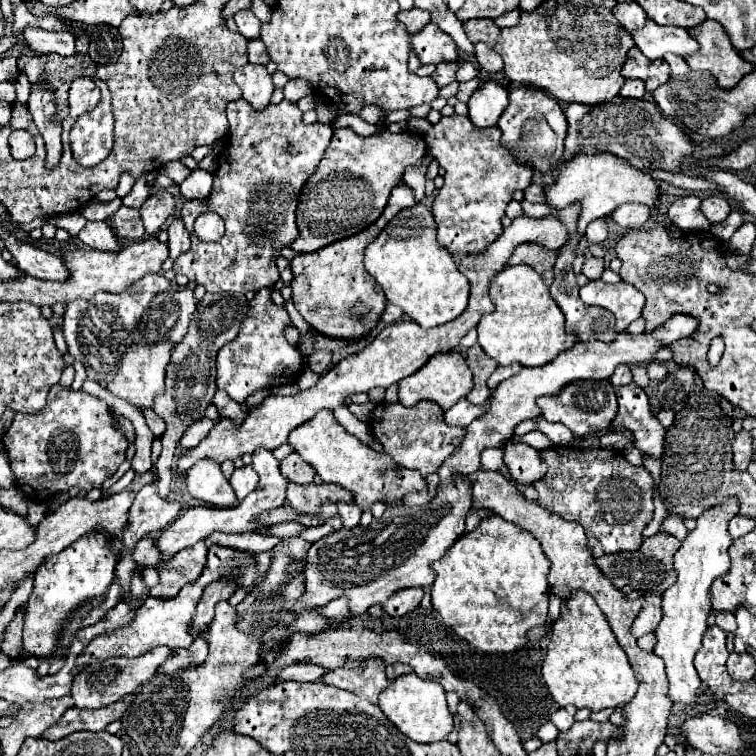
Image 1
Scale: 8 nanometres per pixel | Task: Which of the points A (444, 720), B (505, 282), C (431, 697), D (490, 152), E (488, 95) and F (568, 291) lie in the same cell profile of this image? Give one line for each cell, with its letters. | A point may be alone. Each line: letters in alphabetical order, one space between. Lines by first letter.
A C
B
D
E
F

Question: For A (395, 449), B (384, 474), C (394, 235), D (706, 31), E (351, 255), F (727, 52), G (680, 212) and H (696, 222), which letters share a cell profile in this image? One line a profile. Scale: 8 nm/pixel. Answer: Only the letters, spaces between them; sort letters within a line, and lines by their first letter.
A
B
C
D F
E
G H

